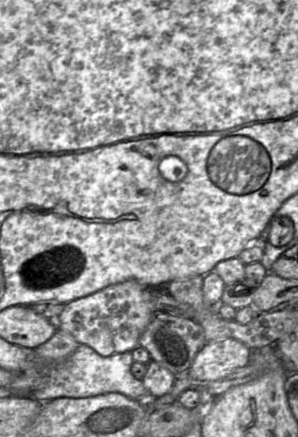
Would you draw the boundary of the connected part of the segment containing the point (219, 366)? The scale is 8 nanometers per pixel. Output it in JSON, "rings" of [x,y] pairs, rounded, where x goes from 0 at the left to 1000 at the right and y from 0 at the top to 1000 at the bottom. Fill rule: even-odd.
{"rings":[[[789,776],[691,785],[651,817],[628,856],[654,876],[755,865],[839,828],[842,799]]]}

